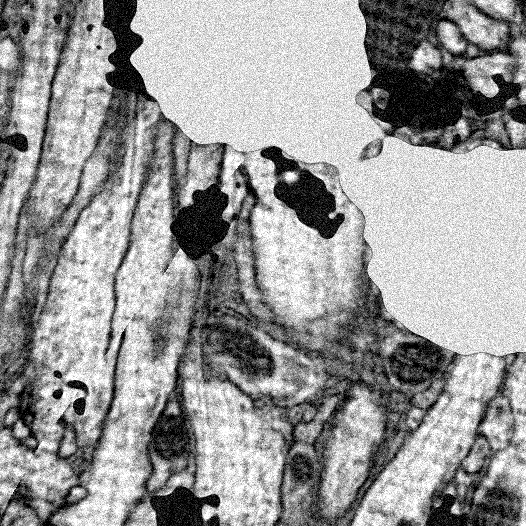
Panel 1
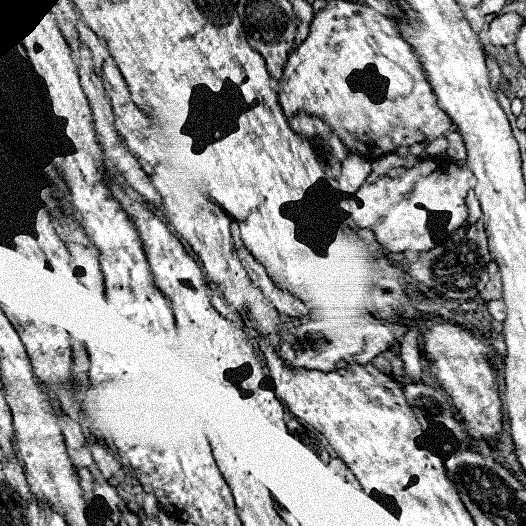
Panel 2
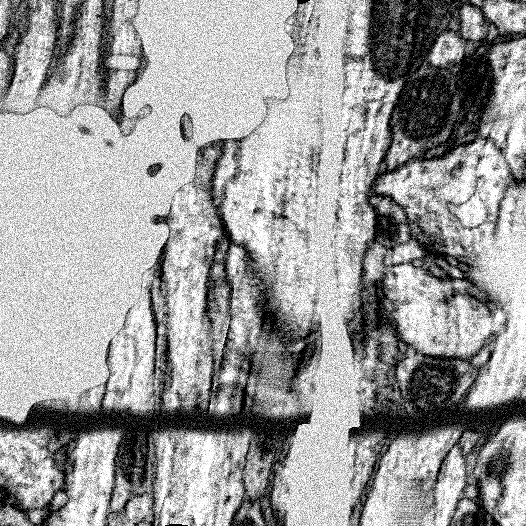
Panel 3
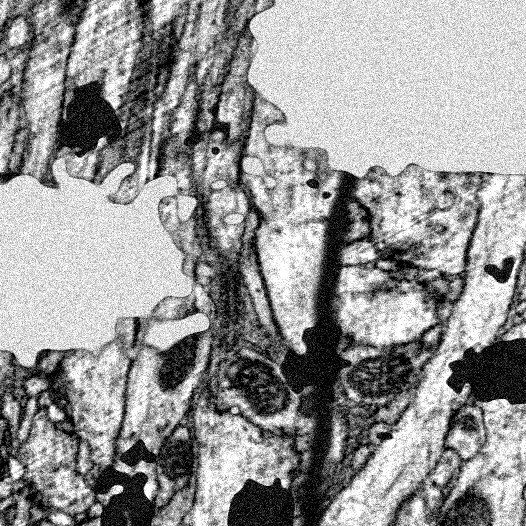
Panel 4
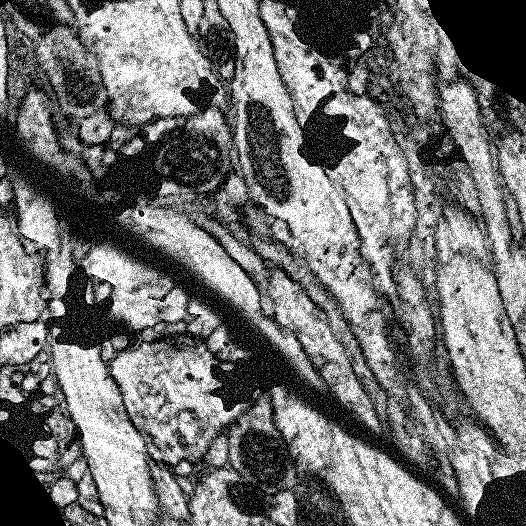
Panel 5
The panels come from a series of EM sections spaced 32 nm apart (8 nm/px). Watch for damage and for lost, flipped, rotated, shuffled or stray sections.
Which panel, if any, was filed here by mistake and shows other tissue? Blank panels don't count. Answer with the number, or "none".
none

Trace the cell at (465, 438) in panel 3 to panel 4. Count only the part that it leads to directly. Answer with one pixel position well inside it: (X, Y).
(433, 493)

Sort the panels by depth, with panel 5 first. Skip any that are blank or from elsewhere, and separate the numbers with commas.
5, 4, 1, 2, 3

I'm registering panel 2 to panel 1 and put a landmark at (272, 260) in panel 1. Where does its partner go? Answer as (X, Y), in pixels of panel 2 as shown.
(278, 266)

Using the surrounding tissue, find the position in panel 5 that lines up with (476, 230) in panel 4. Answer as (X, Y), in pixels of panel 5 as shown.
(122, 406)

